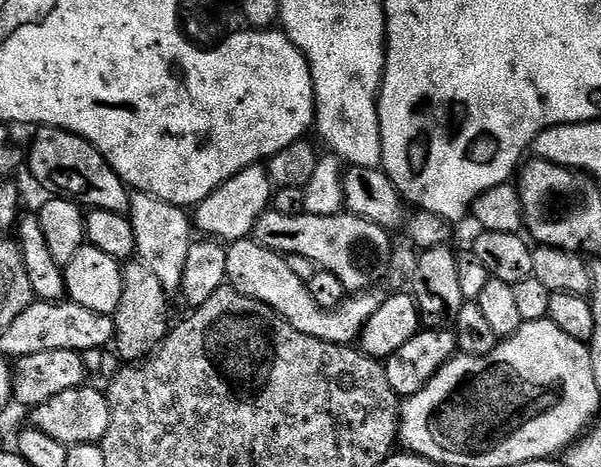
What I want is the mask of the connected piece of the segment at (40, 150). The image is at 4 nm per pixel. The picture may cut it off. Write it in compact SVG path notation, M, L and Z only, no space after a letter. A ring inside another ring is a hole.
M40 128L37 133L32 140L32 149L26 152L26 168L32 171L33 178L48 194L62 200L73 200L88 210L129 211L129 189L89 140L61 128Z

